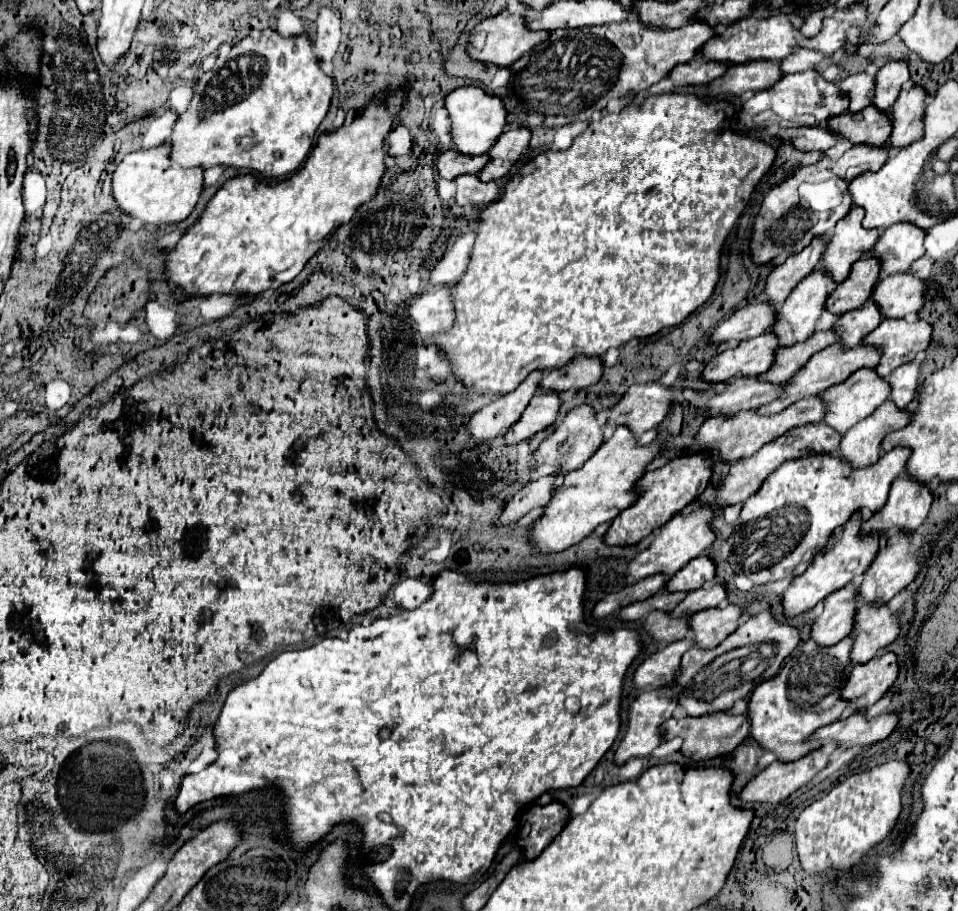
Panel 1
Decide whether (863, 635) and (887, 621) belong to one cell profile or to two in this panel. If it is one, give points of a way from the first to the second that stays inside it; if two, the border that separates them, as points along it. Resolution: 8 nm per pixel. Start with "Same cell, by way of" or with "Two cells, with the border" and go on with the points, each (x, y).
Same cell, by way of (866, 640), (881, 629)

